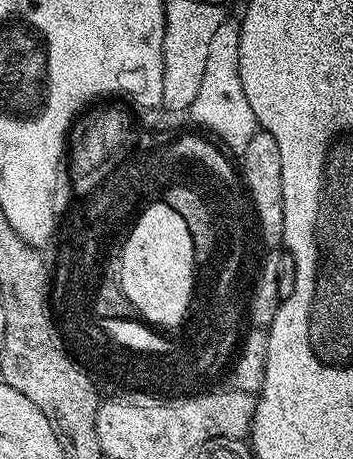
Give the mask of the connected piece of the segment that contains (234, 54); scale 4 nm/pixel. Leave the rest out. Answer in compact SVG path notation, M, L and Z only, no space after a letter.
M231 18L223 19L221 26L217 26L217 34L213 34L213 39L209 41L205 75L201 78L201 87L197 89L197 98L193 98L191 103L189 116L201 127L208 128L212 132L210 135L228 153L243 153L245 146L249 146L253 134L257 131L253 106L249 106L249 98L245 98L245 86L241 86L239 24L231 21Z

